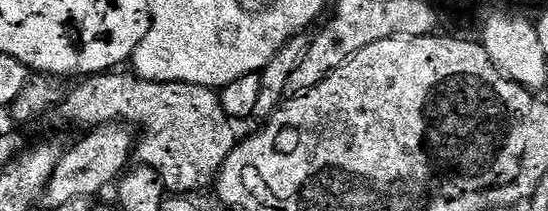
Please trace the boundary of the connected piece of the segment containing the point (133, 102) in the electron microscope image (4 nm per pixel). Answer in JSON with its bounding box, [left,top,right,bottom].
[59,73,239,193]

